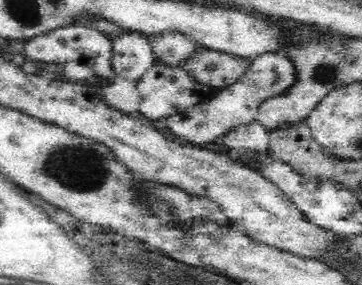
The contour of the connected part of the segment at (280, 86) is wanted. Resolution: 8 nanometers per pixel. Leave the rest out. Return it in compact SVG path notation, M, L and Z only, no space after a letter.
M271 52L259 54L257 58L250 60L249 67L235 83L221 88L208 101L165 117L167 128L179 138L200 148L201 144L220 142L225 134L257 120L259 105L268 98L285 94L289 88L297 84L297 80L299 80L297 65L287 54Z

